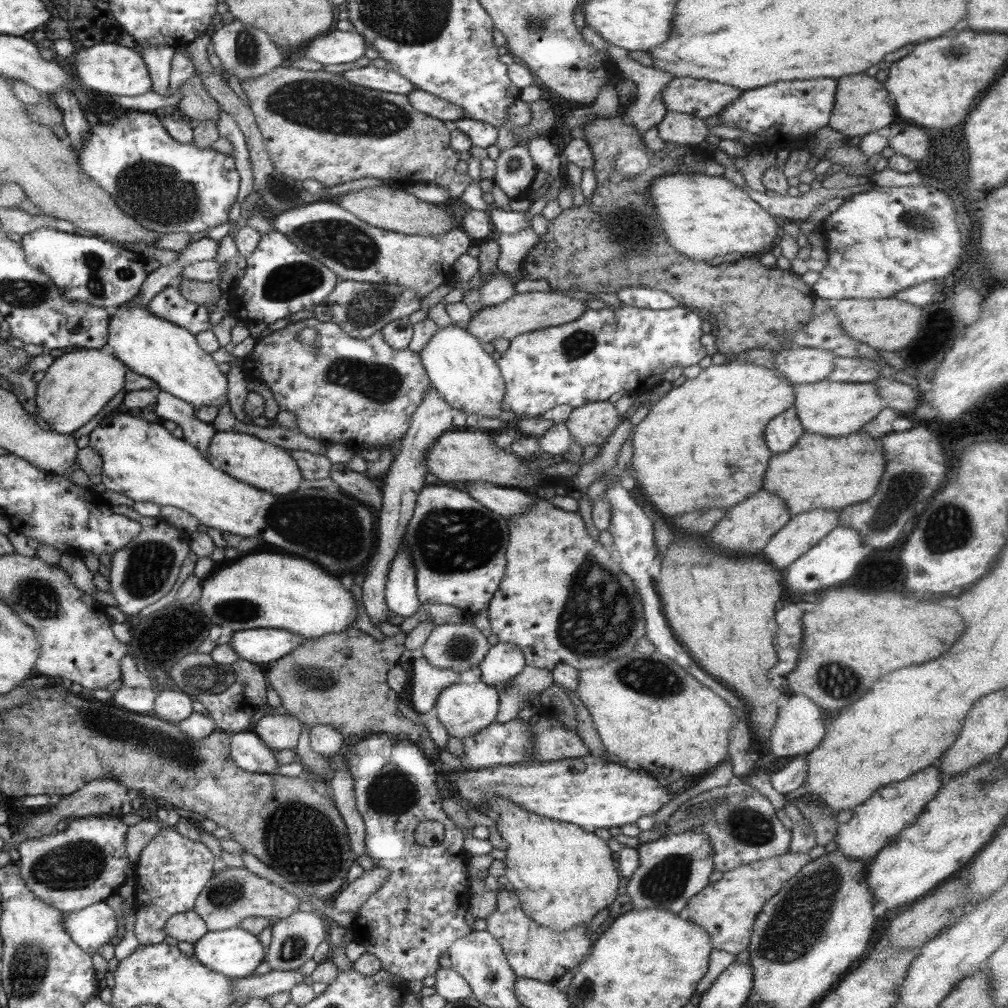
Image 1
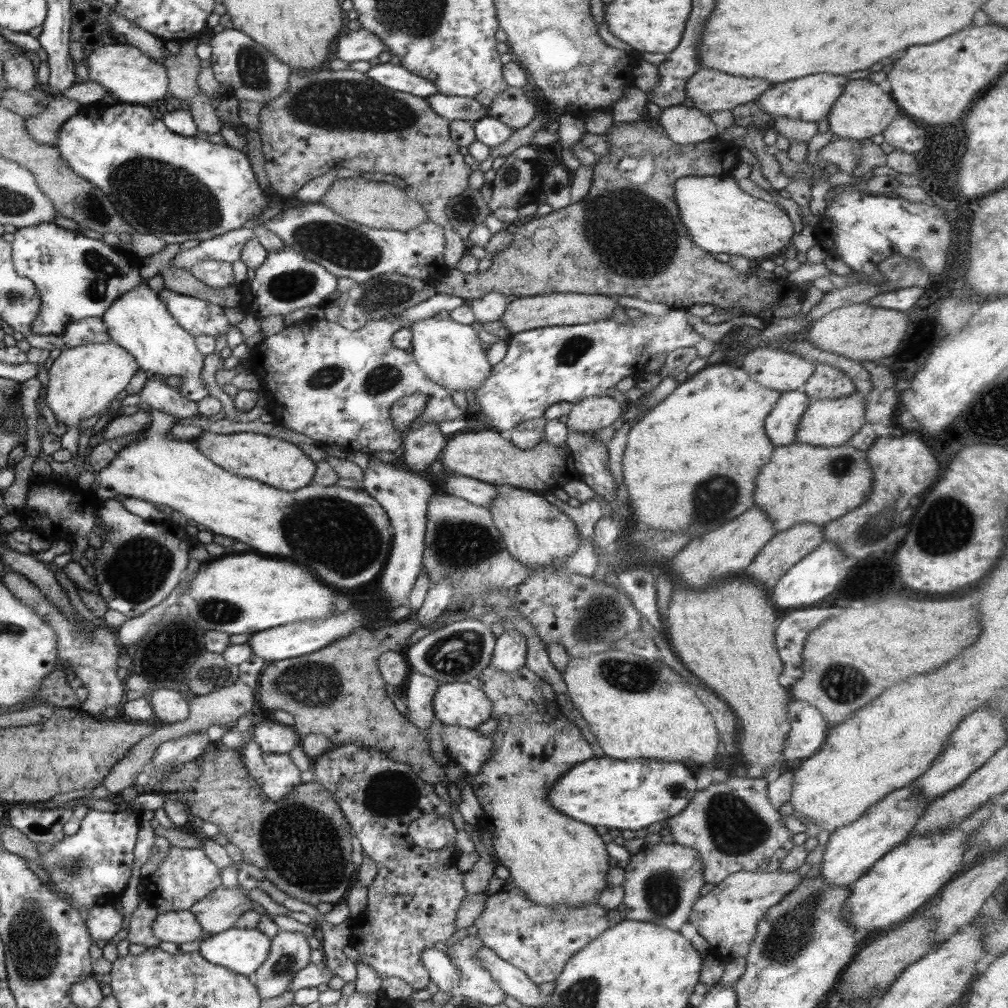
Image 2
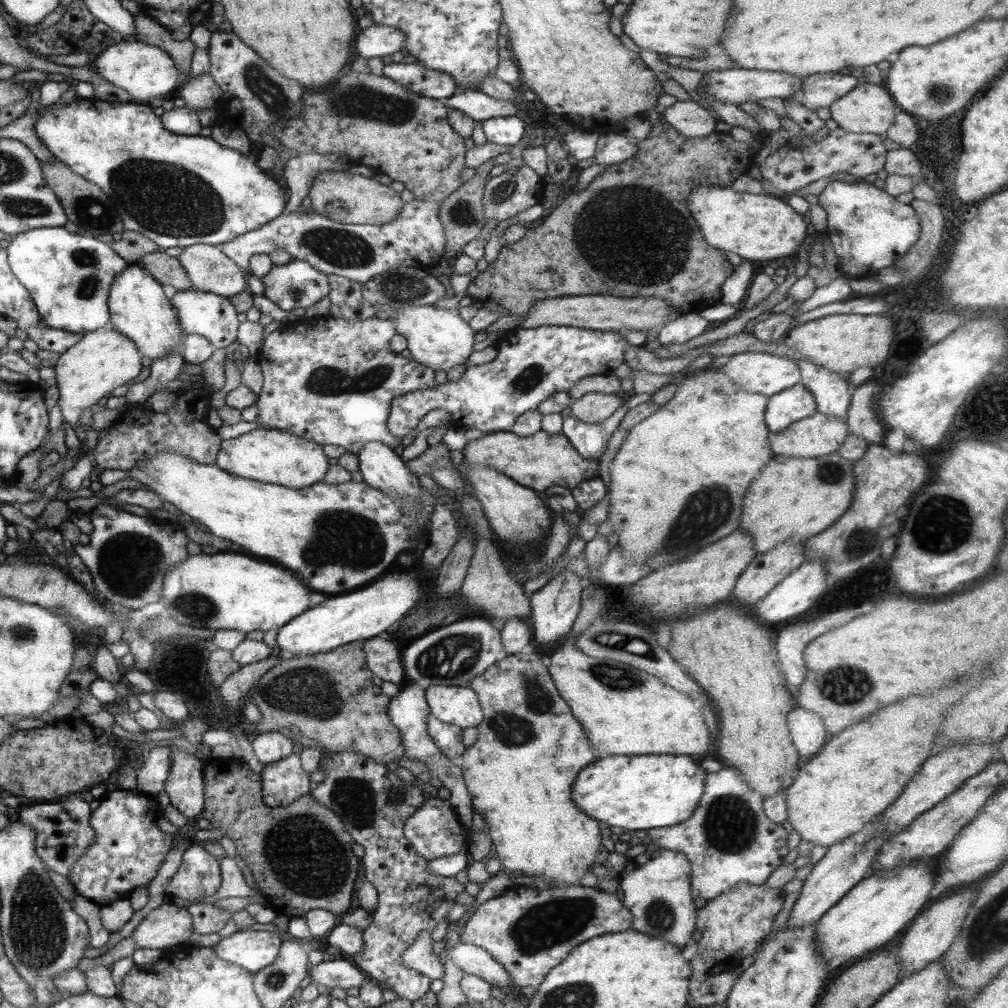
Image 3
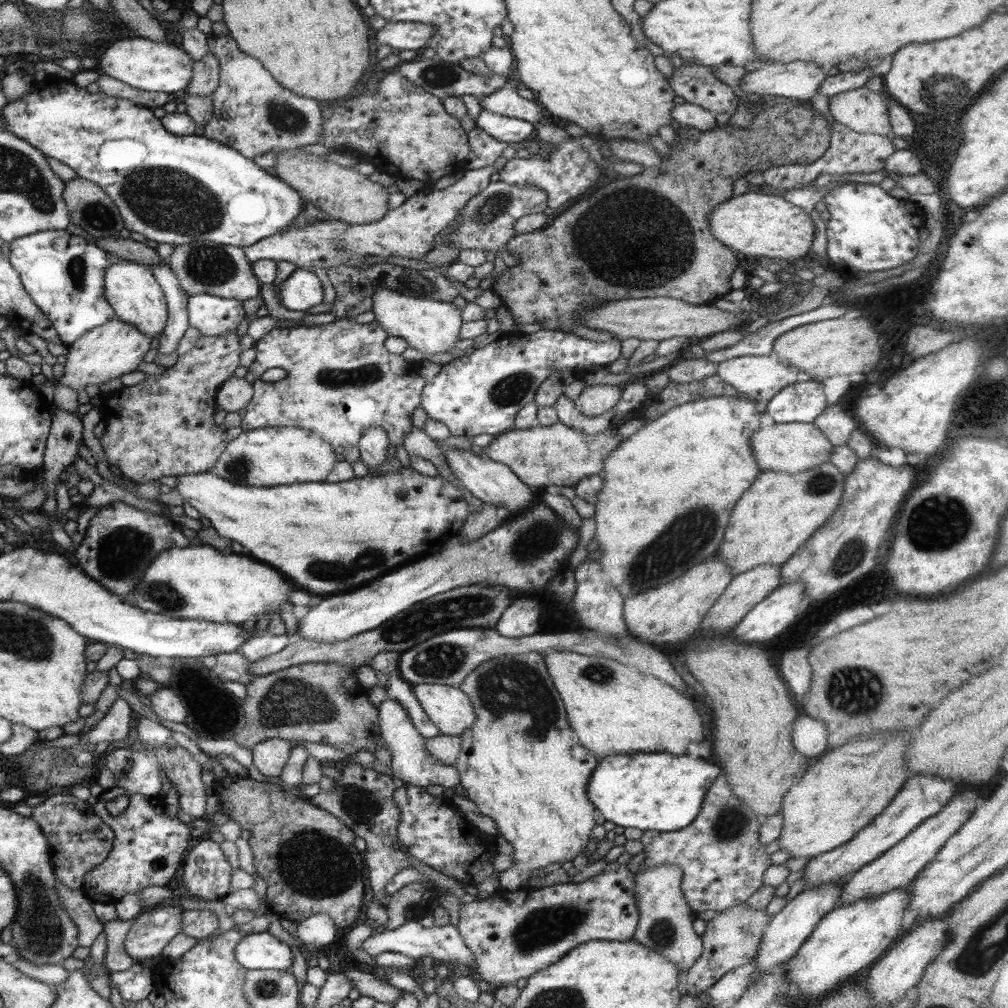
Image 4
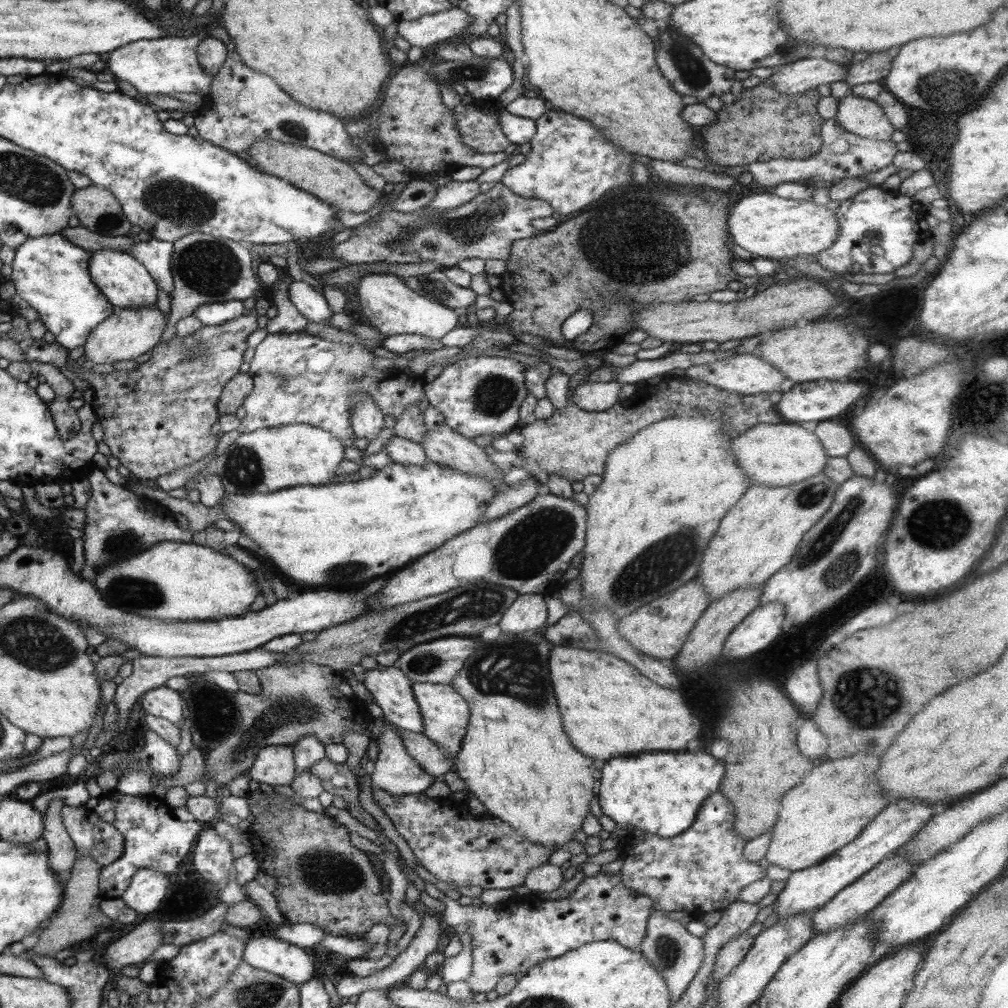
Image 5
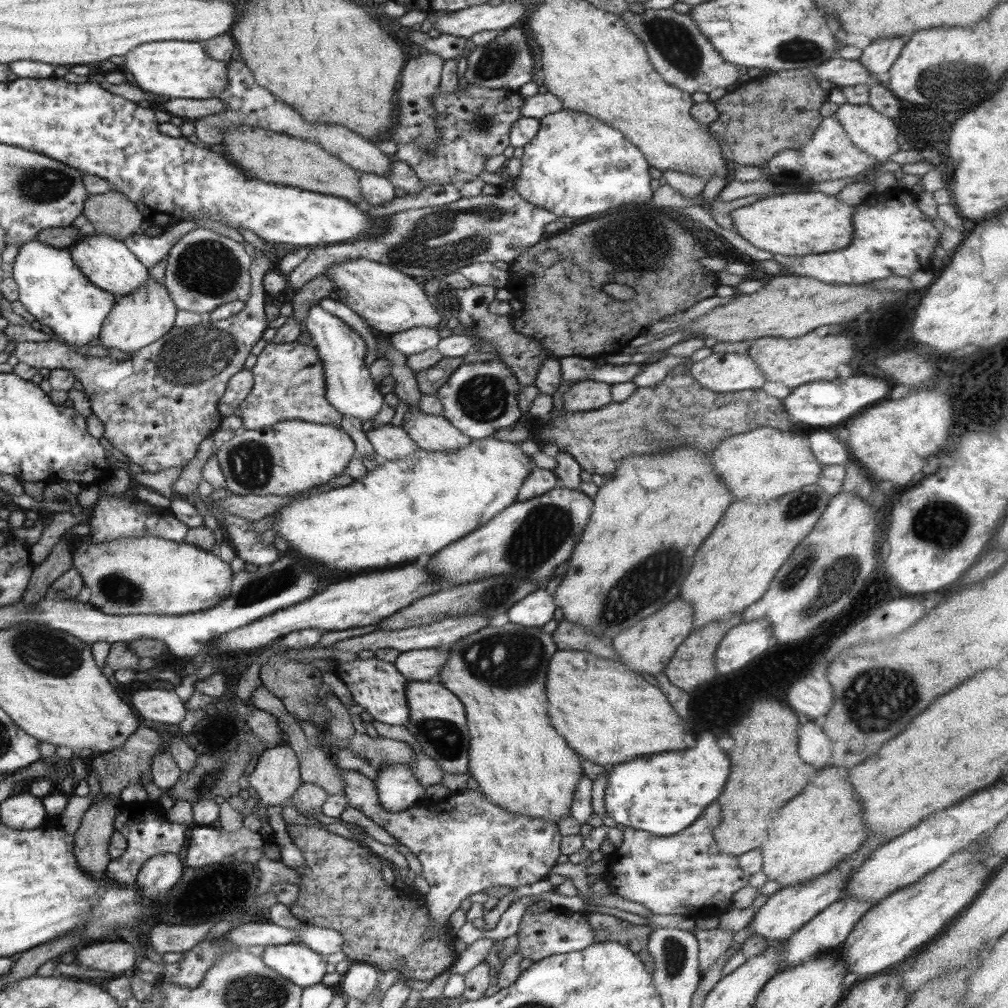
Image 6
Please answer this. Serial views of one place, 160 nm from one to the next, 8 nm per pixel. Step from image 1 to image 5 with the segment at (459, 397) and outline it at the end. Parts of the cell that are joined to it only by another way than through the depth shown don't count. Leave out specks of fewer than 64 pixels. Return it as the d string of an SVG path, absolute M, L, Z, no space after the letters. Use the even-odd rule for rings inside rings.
M382 267L372 268L372 272L368 270L370 268L363 270L363 277L356 287L358 303L366 322L385 337L397 334L421 334L426 338L441 340L445 334L460 325L454 309L410 290L400 276L384 272Z

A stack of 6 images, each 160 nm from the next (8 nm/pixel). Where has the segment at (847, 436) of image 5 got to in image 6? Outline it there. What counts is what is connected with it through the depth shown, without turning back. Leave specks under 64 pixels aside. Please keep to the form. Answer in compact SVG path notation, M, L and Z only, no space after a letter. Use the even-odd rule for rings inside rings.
M816 430L812 434L807 434L807 442L808 447L812 449L812 454L824 466L844 465L850 459L845 442L840 441L833 432L828 430Z

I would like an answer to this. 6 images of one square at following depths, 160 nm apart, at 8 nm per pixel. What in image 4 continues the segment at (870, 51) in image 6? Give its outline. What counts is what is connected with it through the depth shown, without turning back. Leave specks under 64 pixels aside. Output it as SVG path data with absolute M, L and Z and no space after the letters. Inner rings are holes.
M886 56L884 60L881 60L880 66L868 66L859 72L840 71L834 76L828 76L820 83L817 92L824 94L824 96L833 97L842 92L862 88L870 77L874 75L882 77L886 74L891 69L890 62L892 59L892 56Z

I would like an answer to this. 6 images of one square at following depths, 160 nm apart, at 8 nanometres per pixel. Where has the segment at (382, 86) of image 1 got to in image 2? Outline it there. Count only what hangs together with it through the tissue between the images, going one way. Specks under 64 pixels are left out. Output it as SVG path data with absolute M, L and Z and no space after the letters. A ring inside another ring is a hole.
M390 62L379 63L365 73L368 78L386 88L406 92L424 100L437 93L437 88L429 80Z

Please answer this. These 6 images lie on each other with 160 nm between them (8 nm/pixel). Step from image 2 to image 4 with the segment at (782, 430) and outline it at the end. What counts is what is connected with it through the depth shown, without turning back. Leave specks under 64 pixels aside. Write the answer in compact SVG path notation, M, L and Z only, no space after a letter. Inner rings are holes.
M814 379L786 385L766 403L765 412L776 424L812 423L828 404L823 384Z

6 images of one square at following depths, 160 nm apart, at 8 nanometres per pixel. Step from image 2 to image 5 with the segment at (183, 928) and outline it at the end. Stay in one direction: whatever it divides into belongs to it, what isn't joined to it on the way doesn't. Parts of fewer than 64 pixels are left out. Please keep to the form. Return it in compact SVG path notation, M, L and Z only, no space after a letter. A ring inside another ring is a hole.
M148 918L138 924L134 930L103 951L103 965L111 972L118 973L124 966L146 962L148 956L152 956L152 952L164 942L161 925L158 918Z

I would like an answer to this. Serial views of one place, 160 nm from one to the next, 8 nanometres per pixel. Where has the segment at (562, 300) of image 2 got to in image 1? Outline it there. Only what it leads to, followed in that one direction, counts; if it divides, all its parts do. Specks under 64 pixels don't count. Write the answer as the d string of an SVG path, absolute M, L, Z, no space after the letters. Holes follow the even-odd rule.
M522 292L514 293L512 298L496 306L482 307L469 321L466 330L482 343L492 342L496 338L511 341L519 334L542 330L546 327L560 326L580 318L588 308L582 299L572 299L560 292Z

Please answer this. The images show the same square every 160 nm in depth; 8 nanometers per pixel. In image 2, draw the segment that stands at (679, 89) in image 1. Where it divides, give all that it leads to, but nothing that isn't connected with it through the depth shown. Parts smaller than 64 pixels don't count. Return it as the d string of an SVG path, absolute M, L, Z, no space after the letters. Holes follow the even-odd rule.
M700 69L686 81L688 100L704 114L729 110L756 102L774 82L765 78L742 78L714 69Z

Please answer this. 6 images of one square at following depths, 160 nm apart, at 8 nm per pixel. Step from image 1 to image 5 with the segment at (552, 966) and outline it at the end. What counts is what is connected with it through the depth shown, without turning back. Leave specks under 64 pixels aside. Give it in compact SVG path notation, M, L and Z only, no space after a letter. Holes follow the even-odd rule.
M602 871L595 876L585 876L570 896L560 899L543 899L531 893L526 896L514 896L500 904L482 903L480 906L472 904L463 906L456 899L448 897L435 884L424 881L424 888L431 897L441 900L446 905L442 915L445 924L451 928L460 924L466 924L468 927L466 934L472 937L473 964L470 976L464 981L475 994L490 994L495 991L502 977L515 975L518 972L526 974L532 967L540 965L547 959L559 958L590 942L615 941L625 948L640 952L642 940L646 938L648 917L653 911L650 897L629 889L620 875Z

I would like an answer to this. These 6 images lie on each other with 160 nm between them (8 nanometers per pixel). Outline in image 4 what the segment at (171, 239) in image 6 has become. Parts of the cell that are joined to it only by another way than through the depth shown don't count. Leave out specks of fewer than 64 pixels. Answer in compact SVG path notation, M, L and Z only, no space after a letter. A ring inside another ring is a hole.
M159 243L154 250L156 254L161 256L161 260L149 267L163 290L168 309L166 326L162 331L160 340L158 340L157 354L170 354L176 351L180 339L189 327L187 311L189 295L181 287L179 278L169 265L169 256L174 253L174 248L173 245Z

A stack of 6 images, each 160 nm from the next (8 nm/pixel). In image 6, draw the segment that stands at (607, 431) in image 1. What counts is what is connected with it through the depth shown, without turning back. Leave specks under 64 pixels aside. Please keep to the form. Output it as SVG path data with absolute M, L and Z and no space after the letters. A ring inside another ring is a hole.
M595 380L575 382L565 393L563 409L566 412L598 410L612 402L611 385Z

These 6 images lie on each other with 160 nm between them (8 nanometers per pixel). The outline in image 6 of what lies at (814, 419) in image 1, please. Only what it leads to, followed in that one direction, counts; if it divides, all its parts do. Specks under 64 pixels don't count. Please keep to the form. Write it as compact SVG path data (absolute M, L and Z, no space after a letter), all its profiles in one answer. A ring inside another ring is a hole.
M760 427L728 437L715 447L714 458L710 458L710 462L736 498L734 501L753 504L768 503L802 486L817 483L823 466L808 447L807 434L772 427Z

